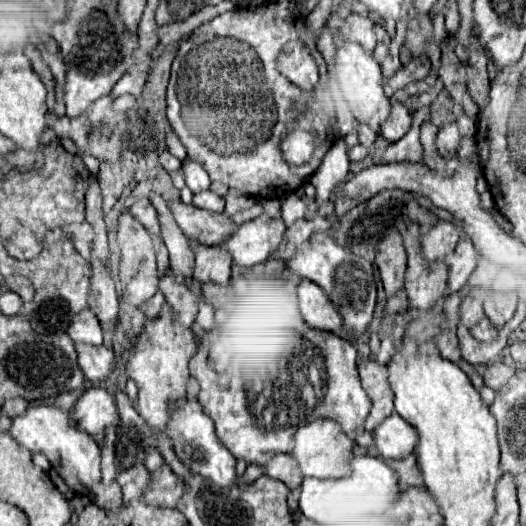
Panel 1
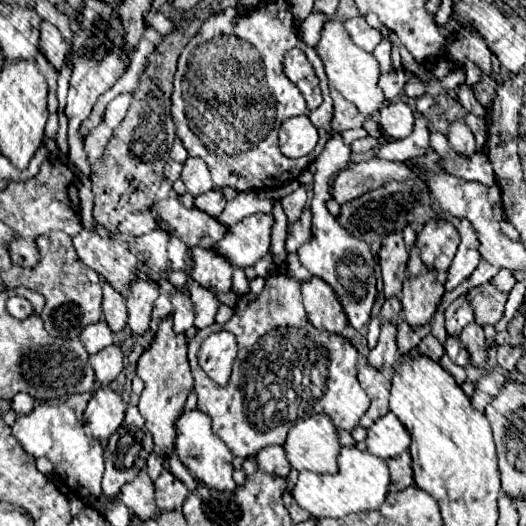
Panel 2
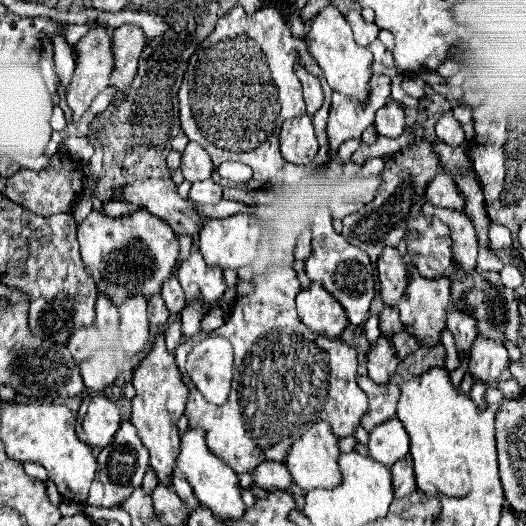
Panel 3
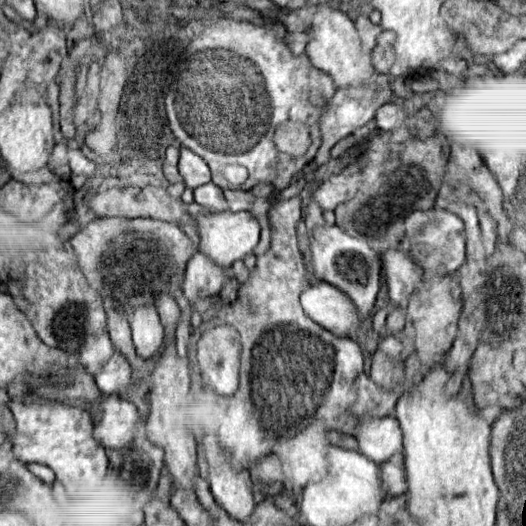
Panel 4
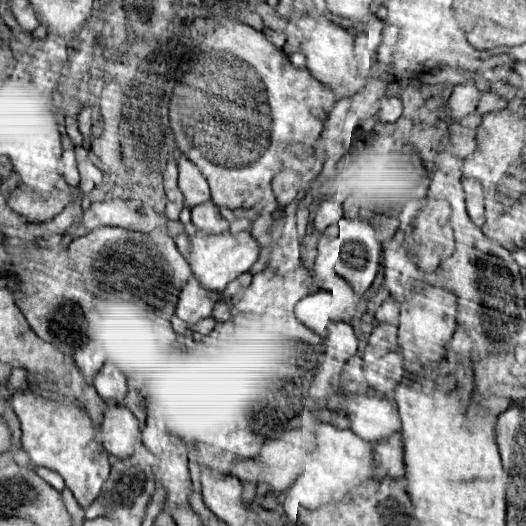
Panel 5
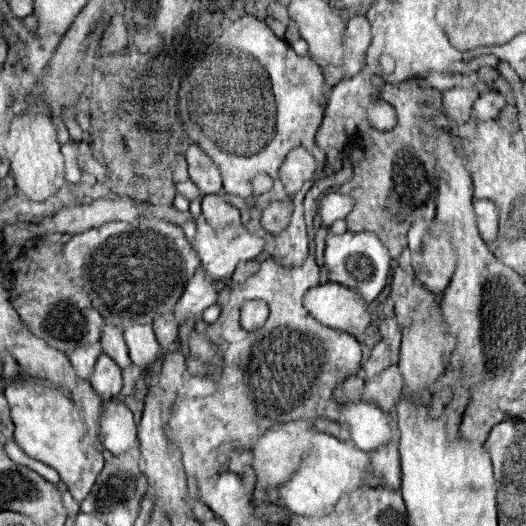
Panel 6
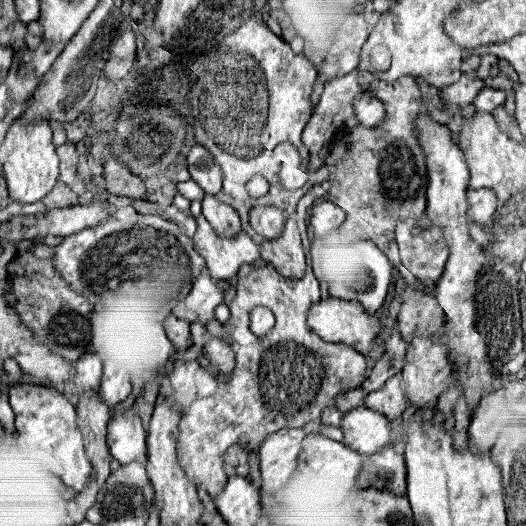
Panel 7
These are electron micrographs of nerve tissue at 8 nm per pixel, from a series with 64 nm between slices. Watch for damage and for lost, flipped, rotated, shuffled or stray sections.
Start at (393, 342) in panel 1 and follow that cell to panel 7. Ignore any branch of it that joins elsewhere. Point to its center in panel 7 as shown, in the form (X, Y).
(389, 402)

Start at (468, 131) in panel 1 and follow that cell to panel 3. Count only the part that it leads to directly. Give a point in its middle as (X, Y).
(463, 114)

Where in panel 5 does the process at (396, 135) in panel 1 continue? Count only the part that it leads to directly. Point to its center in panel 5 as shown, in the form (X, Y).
(390, 109)

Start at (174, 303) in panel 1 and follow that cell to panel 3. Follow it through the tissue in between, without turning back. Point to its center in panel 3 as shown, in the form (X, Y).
(173, 335)

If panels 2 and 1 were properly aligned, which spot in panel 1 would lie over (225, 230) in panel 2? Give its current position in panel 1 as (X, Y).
(224, 231)

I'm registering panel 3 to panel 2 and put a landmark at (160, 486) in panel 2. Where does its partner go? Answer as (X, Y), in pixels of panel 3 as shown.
(154, 496)

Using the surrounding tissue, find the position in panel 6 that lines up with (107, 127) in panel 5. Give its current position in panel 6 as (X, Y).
(108, 120)

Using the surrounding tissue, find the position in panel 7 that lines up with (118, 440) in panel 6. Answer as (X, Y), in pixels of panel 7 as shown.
(125, 446)

